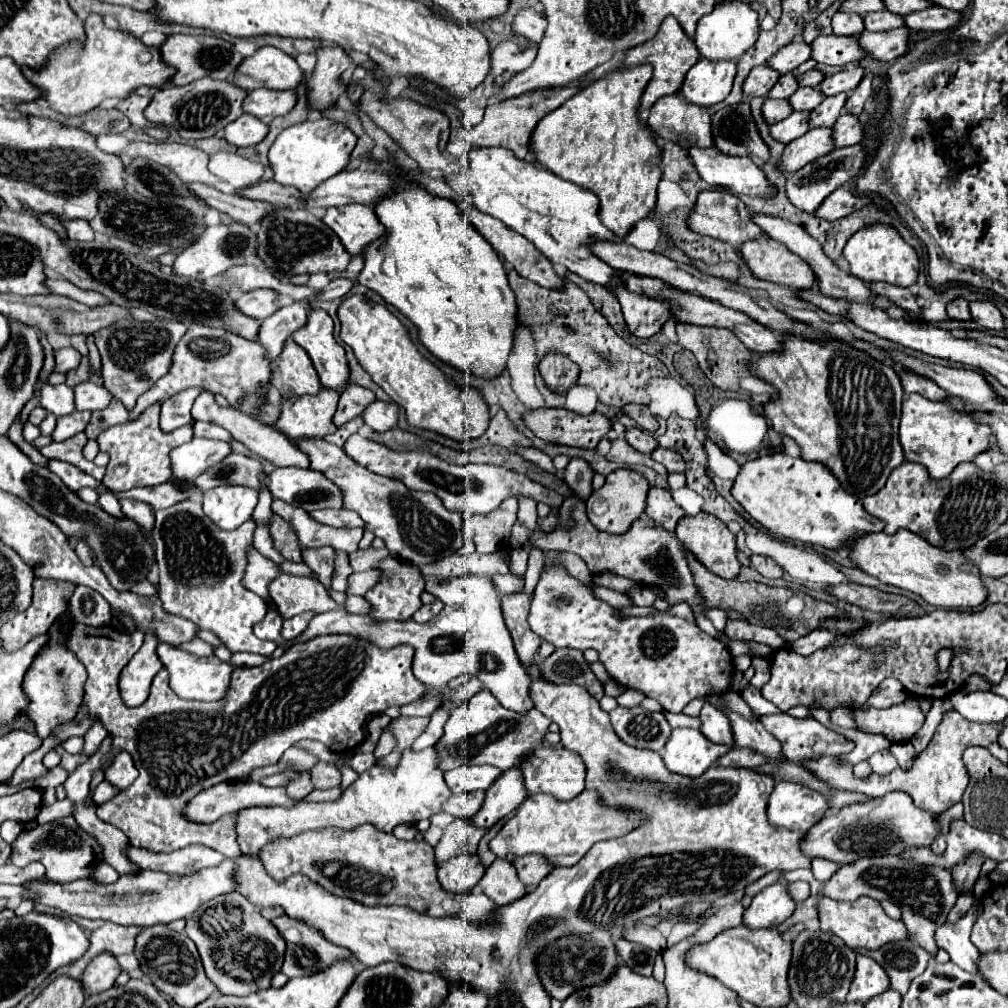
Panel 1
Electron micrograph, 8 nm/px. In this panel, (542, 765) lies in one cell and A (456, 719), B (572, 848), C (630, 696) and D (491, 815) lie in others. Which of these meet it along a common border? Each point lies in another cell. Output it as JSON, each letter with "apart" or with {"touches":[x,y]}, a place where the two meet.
{"A":{"touches":[528,755]},"B":{"touches":[555,798]},"C":"apart","D":{"touches":[522,780]}}

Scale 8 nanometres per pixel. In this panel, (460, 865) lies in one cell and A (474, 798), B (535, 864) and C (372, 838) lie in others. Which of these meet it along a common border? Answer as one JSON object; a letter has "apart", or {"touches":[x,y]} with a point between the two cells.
{"A":"apart","B":"apart","C":{"touches":[442,887]}}

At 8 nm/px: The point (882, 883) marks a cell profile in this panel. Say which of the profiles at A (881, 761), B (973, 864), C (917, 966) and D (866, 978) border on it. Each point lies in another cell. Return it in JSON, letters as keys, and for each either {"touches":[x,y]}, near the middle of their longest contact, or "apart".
{"A":"apart","B":{"touches":[952,883]},"C":{"touches":[921,947]},"D":"apart"}

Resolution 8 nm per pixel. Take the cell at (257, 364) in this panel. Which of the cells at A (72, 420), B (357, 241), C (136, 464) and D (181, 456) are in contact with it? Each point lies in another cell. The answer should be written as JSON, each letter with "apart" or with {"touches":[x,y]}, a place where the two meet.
{"A":{"touches":[88,423]},"B":"apart","C":{"touches":[129,420]},"D":"apart"}

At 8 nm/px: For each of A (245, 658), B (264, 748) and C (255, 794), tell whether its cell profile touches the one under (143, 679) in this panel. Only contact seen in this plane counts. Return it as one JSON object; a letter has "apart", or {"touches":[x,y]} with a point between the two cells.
{"A":"apart","B":{"touches":[120,675]},"C":"apart"}

